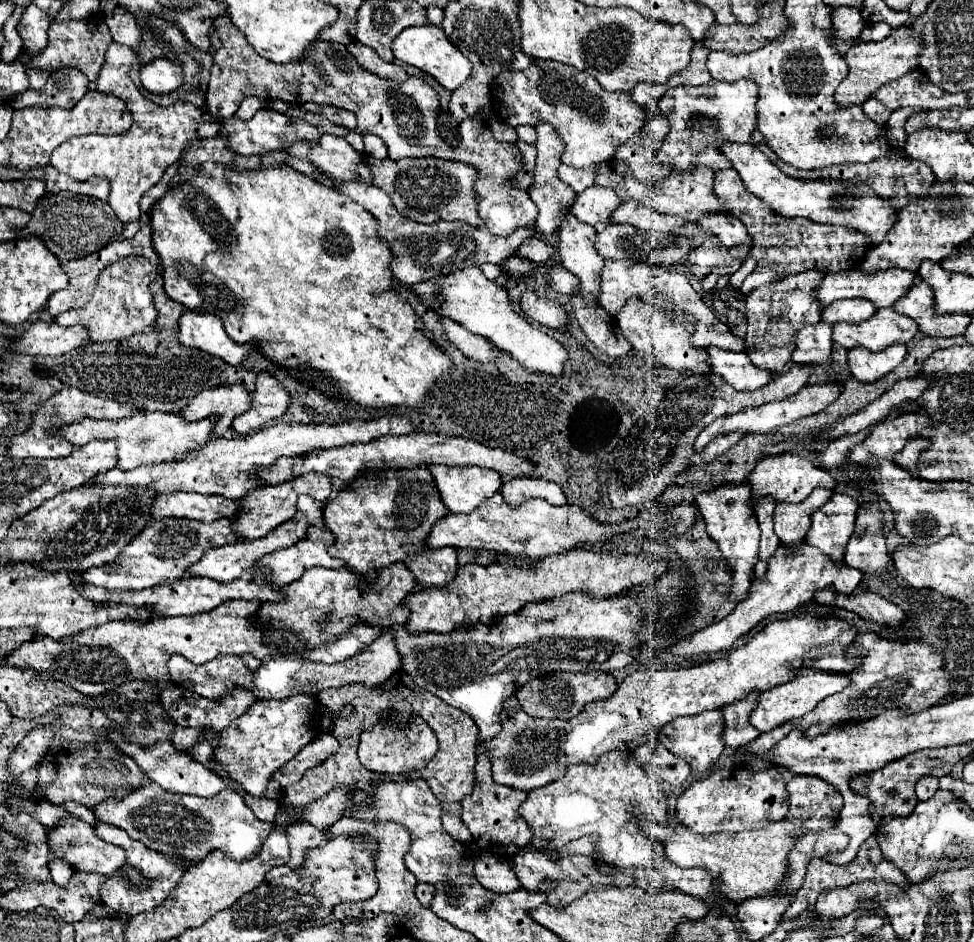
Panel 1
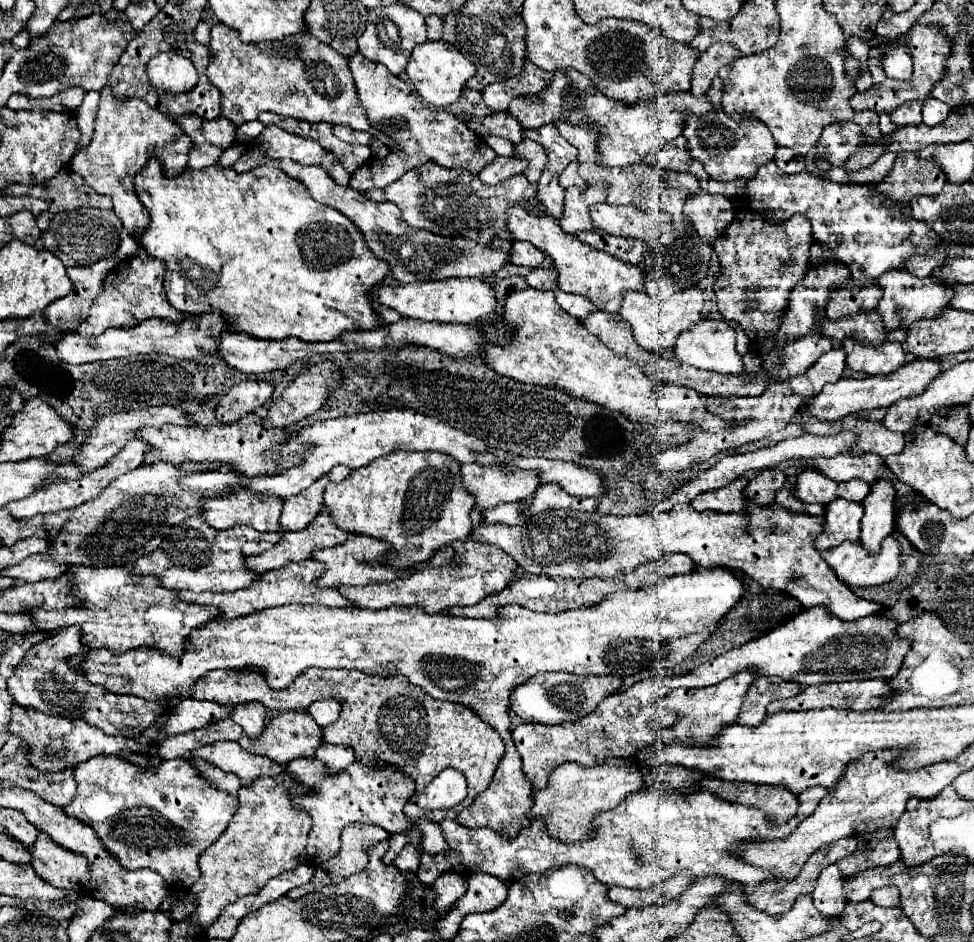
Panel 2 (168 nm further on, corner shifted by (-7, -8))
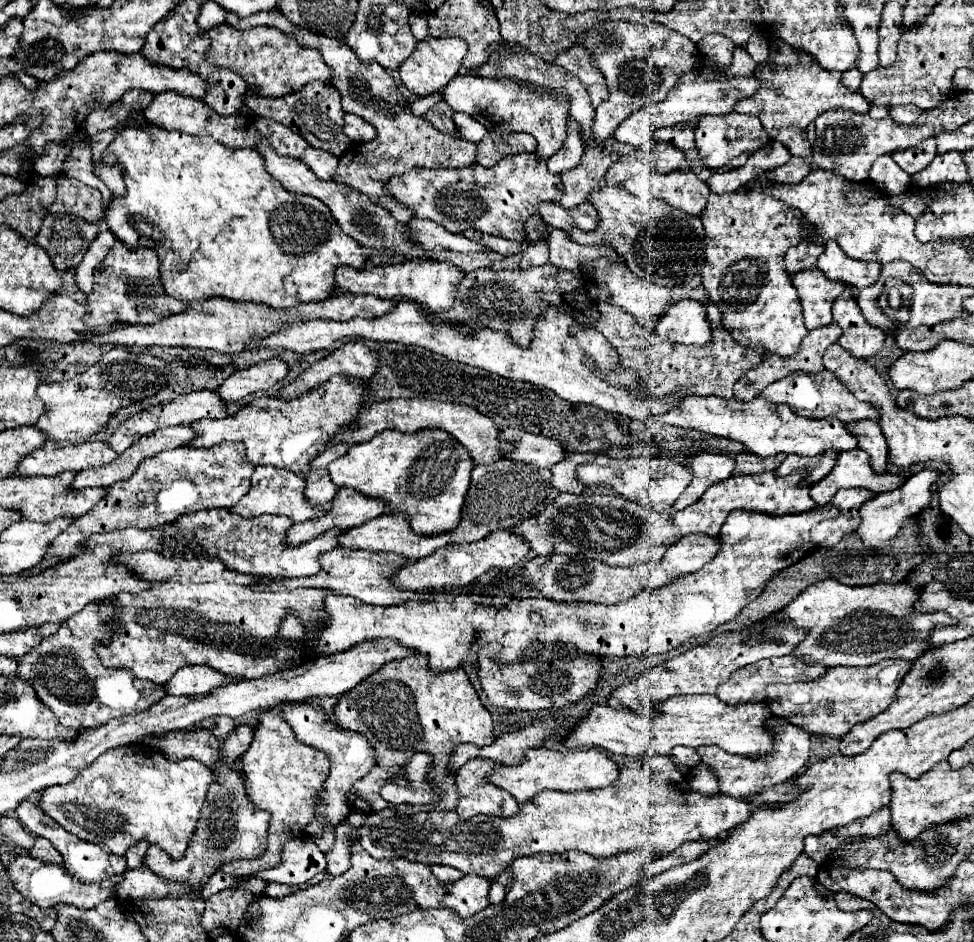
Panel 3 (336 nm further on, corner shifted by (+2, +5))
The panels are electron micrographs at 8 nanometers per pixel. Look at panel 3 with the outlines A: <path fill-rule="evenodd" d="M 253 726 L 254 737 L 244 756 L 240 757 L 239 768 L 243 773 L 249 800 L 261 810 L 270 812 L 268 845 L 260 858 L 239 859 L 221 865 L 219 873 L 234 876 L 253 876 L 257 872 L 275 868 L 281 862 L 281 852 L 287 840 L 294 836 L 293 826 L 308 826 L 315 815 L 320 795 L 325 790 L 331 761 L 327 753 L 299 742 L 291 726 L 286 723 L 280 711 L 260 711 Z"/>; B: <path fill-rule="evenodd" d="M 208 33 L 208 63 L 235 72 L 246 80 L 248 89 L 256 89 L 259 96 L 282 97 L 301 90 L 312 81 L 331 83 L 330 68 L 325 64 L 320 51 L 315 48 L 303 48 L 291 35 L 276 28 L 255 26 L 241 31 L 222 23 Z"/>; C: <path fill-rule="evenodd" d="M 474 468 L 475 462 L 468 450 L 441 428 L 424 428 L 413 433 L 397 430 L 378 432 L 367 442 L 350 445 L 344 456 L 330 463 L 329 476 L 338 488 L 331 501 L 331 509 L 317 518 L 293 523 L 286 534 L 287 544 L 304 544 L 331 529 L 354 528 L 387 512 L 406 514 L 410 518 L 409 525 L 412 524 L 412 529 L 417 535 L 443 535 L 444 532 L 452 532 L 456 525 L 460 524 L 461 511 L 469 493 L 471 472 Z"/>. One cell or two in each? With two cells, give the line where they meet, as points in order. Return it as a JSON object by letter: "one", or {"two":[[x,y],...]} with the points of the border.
{"A":"one","B":"one","C":{"two":[[338,488],[340,486],[349,486],[371,498],[381,498],[388,511]]}}

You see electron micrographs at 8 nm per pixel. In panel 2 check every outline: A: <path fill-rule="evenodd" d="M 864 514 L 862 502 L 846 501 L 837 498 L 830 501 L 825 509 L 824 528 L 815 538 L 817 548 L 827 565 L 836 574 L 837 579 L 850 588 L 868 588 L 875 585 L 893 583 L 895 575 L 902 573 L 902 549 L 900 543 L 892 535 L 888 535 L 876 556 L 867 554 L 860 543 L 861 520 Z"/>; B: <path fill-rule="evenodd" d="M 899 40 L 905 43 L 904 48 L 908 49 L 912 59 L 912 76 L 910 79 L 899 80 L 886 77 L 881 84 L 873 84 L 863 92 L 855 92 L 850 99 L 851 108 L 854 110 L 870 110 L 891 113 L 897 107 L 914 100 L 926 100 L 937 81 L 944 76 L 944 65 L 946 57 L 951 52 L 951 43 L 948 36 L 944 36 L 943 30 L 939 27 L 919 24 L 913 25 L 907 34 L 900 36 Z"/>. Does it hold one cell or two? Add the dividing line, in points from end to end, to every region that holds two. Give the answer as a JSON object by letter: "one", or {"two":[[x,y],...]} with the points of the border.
{"A":{"two":[[859,541],[844,540],[836,546],[826,547],[821,552]]},"B":"one"}

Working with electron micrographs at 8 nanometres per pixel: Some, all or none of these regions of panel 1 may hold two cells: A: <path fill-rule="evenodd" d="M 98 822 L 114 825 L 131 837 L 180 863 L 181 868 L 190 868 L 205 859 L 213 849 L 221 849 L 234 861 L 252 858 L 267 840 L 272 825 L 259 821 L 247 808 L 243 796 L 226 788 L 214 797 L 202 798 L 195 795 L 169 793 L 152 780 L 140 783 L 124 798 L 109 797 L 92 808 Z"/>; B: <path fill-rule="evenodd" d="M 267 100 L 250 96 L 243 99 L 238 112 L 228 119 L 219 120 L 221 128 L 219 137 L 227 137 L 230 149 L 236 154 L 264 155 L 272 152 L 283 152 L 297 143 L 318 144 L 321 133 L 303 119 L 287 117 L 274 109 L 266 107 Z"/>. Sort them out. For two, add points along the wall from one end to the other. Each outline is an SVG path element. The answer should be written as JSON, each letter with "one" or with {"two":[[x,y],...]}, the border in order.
{"A":"one","B":{"two":[[265,107],[260,108],[247,120],[235,116]]}}

